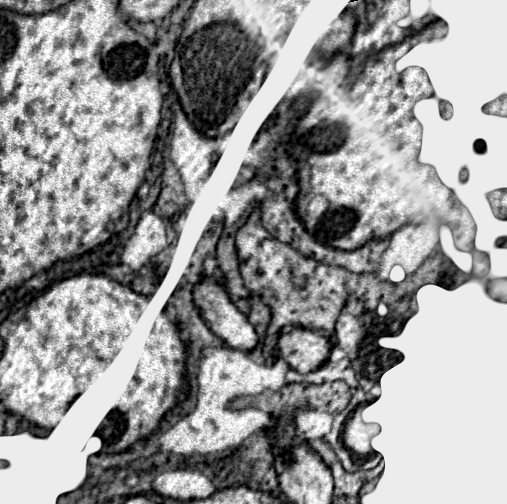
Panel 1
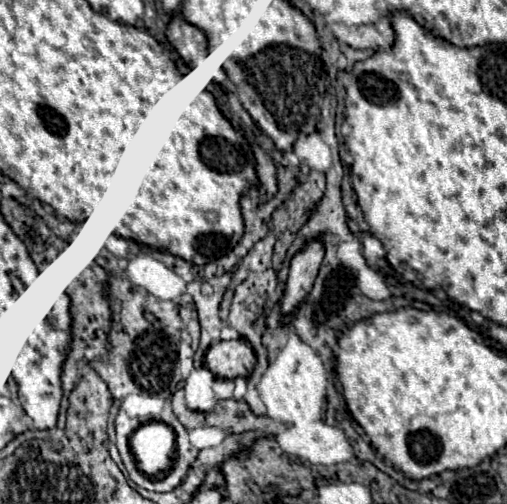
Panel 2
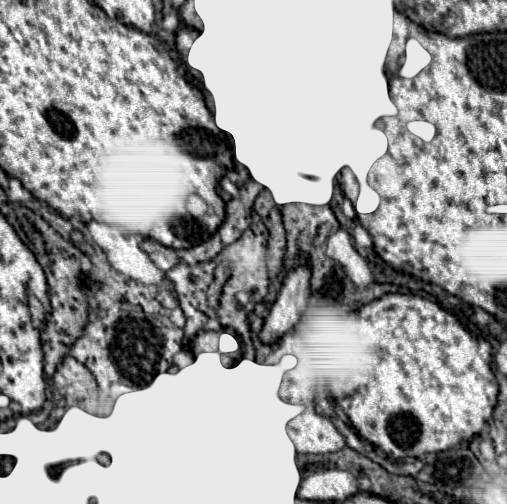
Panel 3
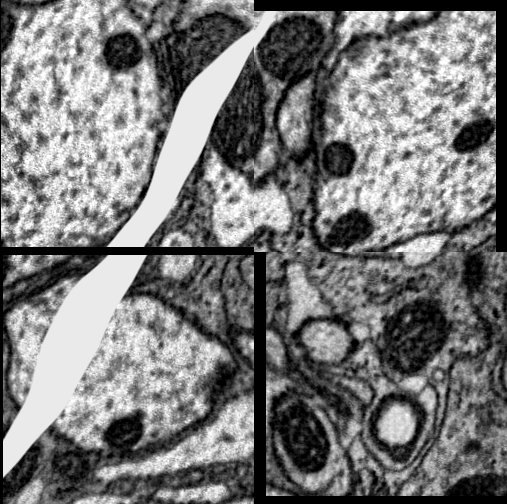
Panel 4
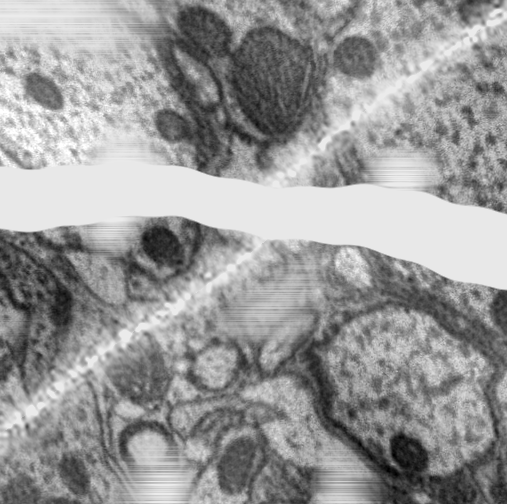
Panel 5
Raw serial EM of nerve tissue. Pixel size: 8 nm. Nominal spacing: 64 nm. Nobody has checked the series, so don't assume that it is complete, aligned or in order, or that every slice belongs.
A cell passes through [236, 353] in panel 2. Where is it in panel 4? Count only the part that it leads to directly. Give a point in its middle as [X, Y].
[325, 342]

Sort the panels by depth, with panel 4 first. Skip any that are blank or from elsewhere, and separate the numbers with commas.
4, 5, 1, 3, 2

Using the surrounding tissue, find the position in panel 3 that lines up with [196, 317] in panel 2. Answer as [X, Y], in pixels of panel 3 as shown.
[181, 308]

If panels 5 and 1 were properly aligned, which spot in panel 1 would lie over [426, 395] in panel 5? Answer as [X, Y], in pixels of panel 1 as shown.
[69, 351]

